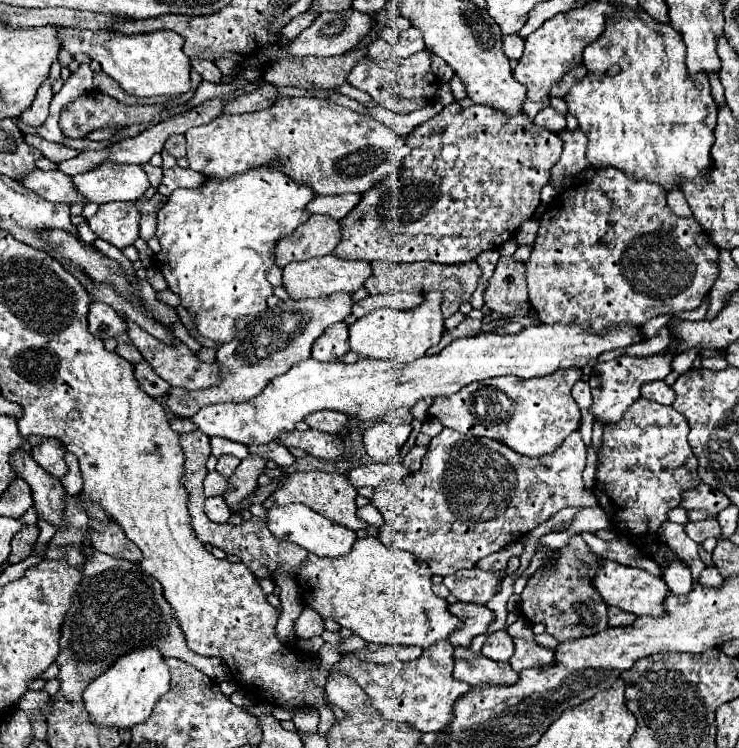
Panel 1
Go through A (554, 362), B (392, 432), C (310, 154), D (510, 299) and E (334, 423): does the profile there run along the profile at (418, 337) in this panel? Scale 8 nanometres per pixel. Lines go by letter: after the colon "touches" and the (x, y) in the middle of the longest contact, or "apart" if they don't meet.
A: touches (393, 360)
B: apart
C: apart
D: apart
E: apart

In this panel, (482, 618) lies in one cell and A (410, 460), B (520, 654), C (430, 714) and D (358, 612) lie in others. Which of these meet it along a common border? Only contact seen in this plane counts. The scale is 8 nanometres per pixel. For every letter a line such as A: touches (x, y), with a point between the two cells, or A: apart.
A: apart
B: apart
C: touches (450, 644)
D: touches (458, 618)

